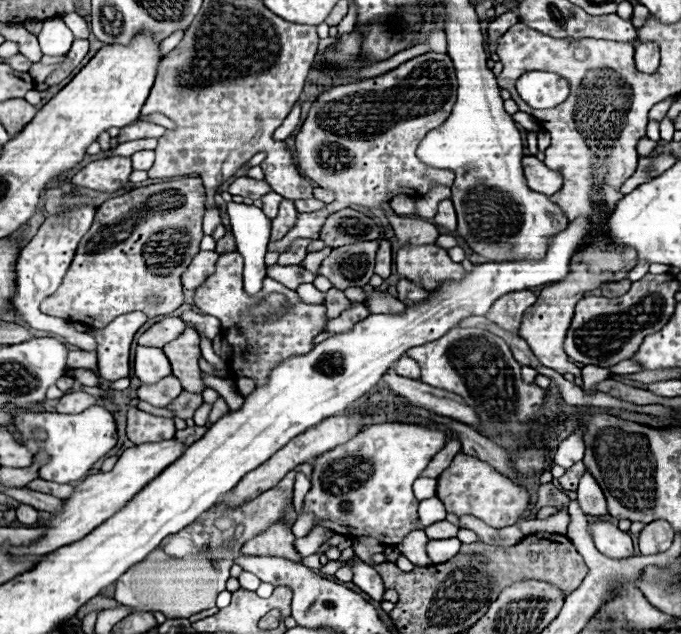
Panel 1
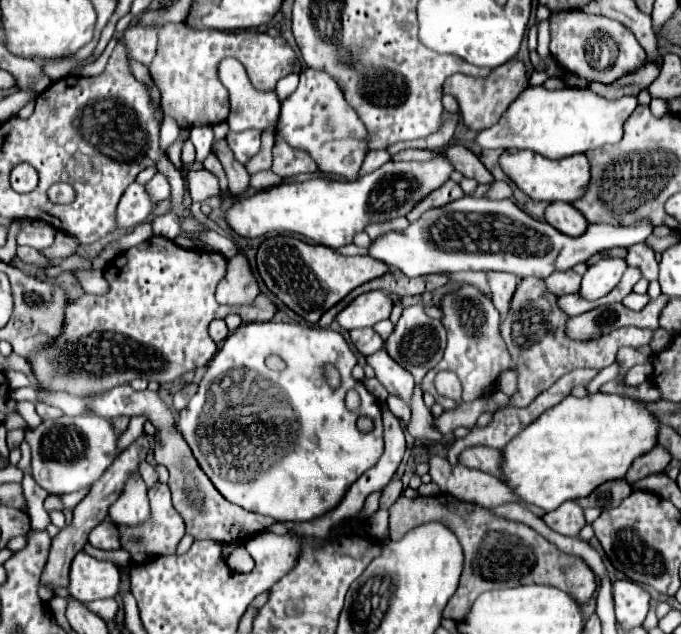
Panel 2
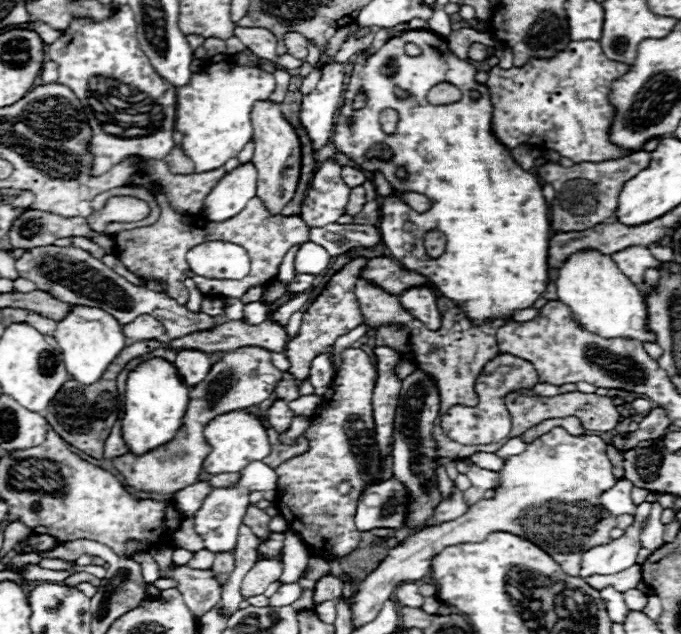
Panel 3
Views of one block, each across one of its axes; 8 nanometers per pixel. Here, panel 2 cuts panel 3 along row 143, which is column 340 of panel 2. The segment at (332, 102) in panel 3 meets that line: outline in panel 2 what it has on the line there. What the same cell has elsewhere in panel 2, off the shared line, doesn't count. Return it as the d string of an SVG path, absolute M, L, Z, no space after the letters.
M368 292L354 298L338 316L336 322L344 330L356 330L356 328L368 328L374 326L380 320L386 320L392 310L392 300L382 292Z

